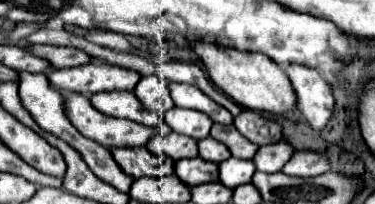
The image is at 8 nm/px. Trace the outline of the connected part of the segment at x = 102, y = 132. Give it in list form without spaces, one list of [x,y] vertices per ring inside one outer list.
[[[72,93],[70,97],[66,97],[66,111],[68,111],[68,117],[72,121],[72,125],[84,135],[84,137],[90,137],[94,141],[98,141],[100,145],[106,145],[108,149],[112,147],[146,147],[148,141],[156,135],[168,135],[170,133],[170,127],[166,123],[160,123],[156,127],[144,127],[136,121],[130,121],[130,119],[116,119],[116,117],[108,117],[100,111],[96,111],[90,103],[90,99],[82,97],[82,95],[76,95]]]

